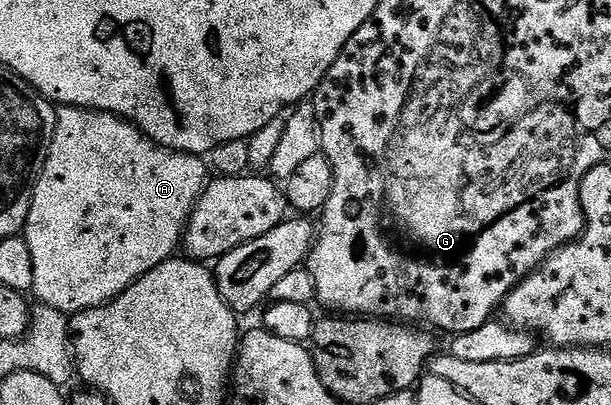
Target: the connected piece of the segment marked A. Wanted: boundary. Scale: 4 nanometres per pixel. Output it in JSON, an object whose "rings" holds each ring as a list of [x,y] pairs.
{"rings":[[[75,105],[61,106],[56,112],[56,131],[50,140],[46,162],[38,182],[34,184],[34,194],[24,230],[28,251],[32,251],[33,296],[38,296],[37,300],[41,304],[51,305],[63,315],[73,315],[84,309],[95,309],[108,304],[113,297],[119,297],[133,281],[140,280],[148,271],[160,267],[160,263],[169,261],[179,252],[183,244],[186,224],[190,222],[194,204],[202,196],[203,188],[208,181],[202,161],[201,156],[192,153],[175,153],[172,149],[165,149],[163,145],[149,141],[138,126],[114,113],[101,113],[98,109],[81,109]]]}

